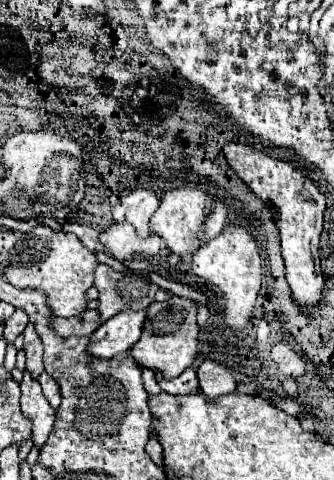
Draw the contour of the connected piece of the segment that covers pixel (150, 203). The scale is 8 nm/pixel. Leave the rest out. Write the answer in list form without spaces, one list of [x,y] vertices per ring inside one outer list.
[[[137,189],[121,197],[120,203],[113,209],[112,216],[117,222],[120,222],[120,218],[124,218],[131,223],[137,229],[139,237],[149,237],[151,235],[149,219],[157,207],[159,207],[159,199],[157,195],[153,195],[153,191]]]

